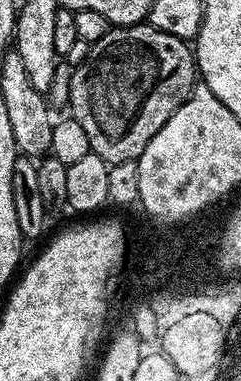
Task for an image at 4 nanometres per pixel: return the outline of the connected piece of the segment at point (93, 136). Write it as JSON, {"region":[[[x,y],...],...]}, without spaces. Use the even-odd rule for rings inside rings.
{"region":[[[148,21],[133,27],[113,25],[106,35],[92,43],[85,60],[72,68],[67,107],[72,118],[77,119],[87,132],[90,152],[103,157],[110,165],[122,163],[128,159],[136,160],[143,149],[147,149],[147,141],[151,141],[151,137],[155,137],[155,133],[167,125],[179,105],[183,105],[183,101],[192,93],[198,79],[195,51],[186,40],[171,37],[171,33],[155,29]]]}

